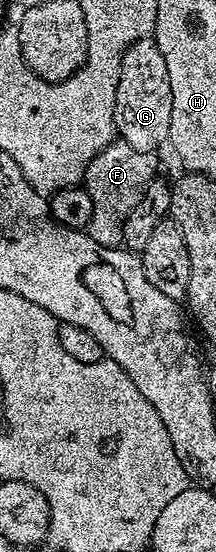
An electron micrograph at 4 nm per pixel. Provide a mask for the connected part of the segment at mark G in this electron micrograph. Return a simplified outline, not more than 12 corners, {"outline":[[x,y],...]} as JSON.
{"outline":[[156,40],[120,63],[113,126],[154,154],[168,142],[170,77]]}

